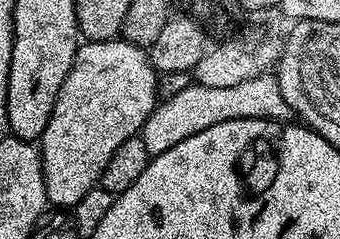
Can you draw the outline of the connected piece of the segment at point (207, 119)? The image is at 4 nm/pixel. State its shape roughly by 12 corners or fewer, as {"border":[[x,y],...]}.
{"border":[[271,73],[164,97],[141,136],[154,155],[229,119],[287,121]]}

